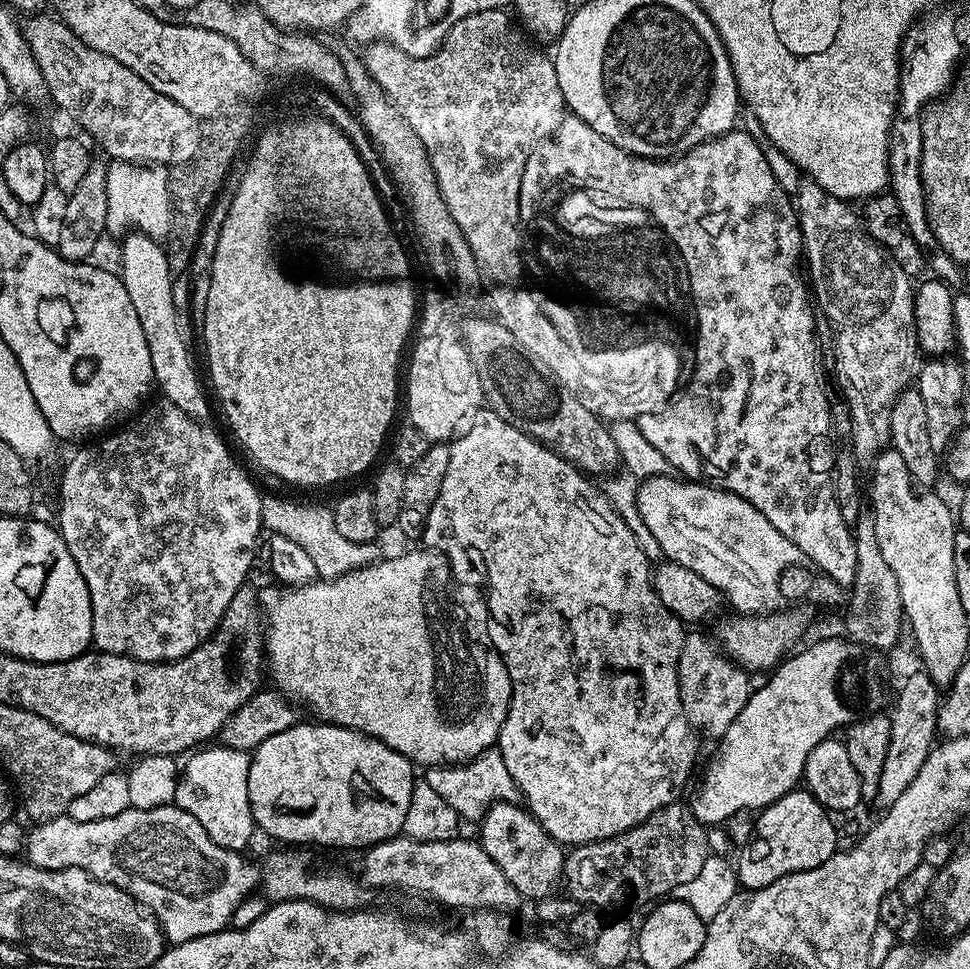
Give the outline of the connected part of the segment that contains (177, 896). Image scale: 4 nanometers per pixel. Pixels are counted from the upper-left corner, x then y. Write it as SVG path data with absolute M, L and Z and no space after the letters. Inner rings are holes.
M172 804L150 810L129 807L124 813L92 822L76 822L65 814L37 823L32 829L26 836L27 863L46 870L81 868L95 880L117 884L151 913L169 945L223 932L231 925L238 902L253 895L257 891L256 883L260 880L259 870L247 860L247 855L215 844L210 834L202 830L202 822L198 822L194 814L186 814L186 810Z

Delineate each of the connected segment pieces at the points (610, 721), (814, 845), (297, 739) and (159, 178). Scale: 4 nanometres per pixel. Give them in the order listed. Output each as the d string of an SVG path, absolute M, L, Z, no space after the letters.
M490 410L480 411L471 413L466 427L451 441L450 466L446 466L442 490L438 498L434 498L434 506L430 506L422 540L427 547L437 550L449 550L455 544L460 548L473 548L484 563L484 576L490 588L486 594L486 603L493 622L487 634L508 670L512 687L510 706L502 722L498 747L502 762L506 762L506 770L510 770L510 778L514 778L528 811L562 846L611 840L646 822L658 809L677 803L681 799L680 791L696 764L697 737L684 713L678 686L678 658L682 654L686 628L673 612L662 606L653 584L653 565L603 491L597 485L595 488L592 485L595 483L586 478L585 473L563 460L547 444L533 440Z
M793 790L759 813L756 833L740 852L734 867L741 889L765 888L786 874L822 866L838 851L838 831L830 824L829 811L808 790Z
M297 722L290 730L282 730L282 734L274 734L266 738L251 753L250 774L248 775L248 797L250 798L250 810L252 811L252 823L257 829L260 828L268 836L281 840L281 845L298 846L294 844L325 844L328 848L360 848L367 850L373 844L381 844L383 840L391 840L393 836L399 836L404 831L406 822L406 810L410 810L410 794L414 783L414 765L407 760L398 750L390 750L378 738L368 736L365 732L356 732L352 728L343 728L337 724L312 722L316 724L304 724Z
M112 160L107 165L106 206L107 231L141 232L151 240L163 241L170 230L171 198L168 193L168 168L162 164L131 164L125 160Z

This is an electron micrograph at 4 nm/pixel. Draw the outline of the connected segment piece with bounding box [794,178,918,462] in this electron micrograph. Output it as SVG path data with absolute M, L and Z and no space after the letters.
M804 178L801 179L800 189L794 192L794 203L800 217L800 232L804 236L803 259L806 261L806 268L812 271L810 284L814 289L814 300L818 305L819 311L828 319L828 325L832 328L834 345L836 344L836 368L840 371L840 388L844 391L844 396L848 399L848 416L852 419L852 448L856 451L856 456L865 462L871 462L880 455L881 451L889 447L892 435L890 434L890 409L902 394L905 388L913 383L914 373L918 368L918 345L916 343L916 323L914 322L914 284L910 277L904 273L902 266L898 266L896 257L891 255L888 249L882 247L875 238L871 236L868 229L864 226L864 221L858 215L855 207L849 206L845 201L839 200L834 194L830 194L818 182Z

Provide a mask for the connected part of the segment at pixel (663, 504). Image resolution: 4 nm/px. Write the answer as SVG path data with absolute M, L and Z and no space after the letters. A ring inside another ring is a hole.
M672 474L646 476L636 489L638 513L671 563L694 570L717 588L740 614L767 614L785 603L778 590L776 560L800 556L786 538L750 502L708 482L689 482Z

